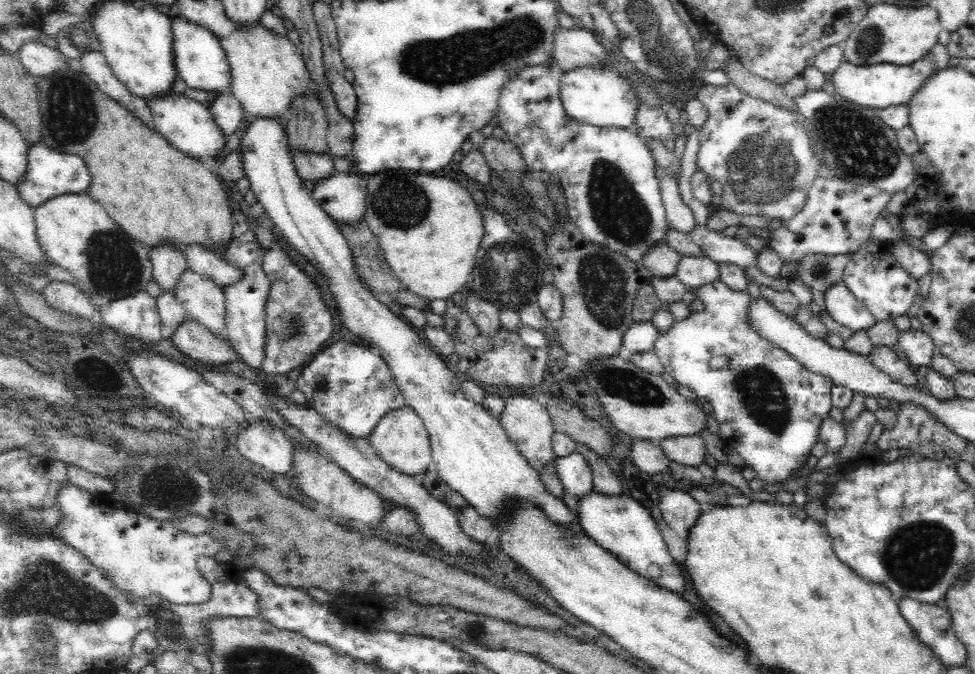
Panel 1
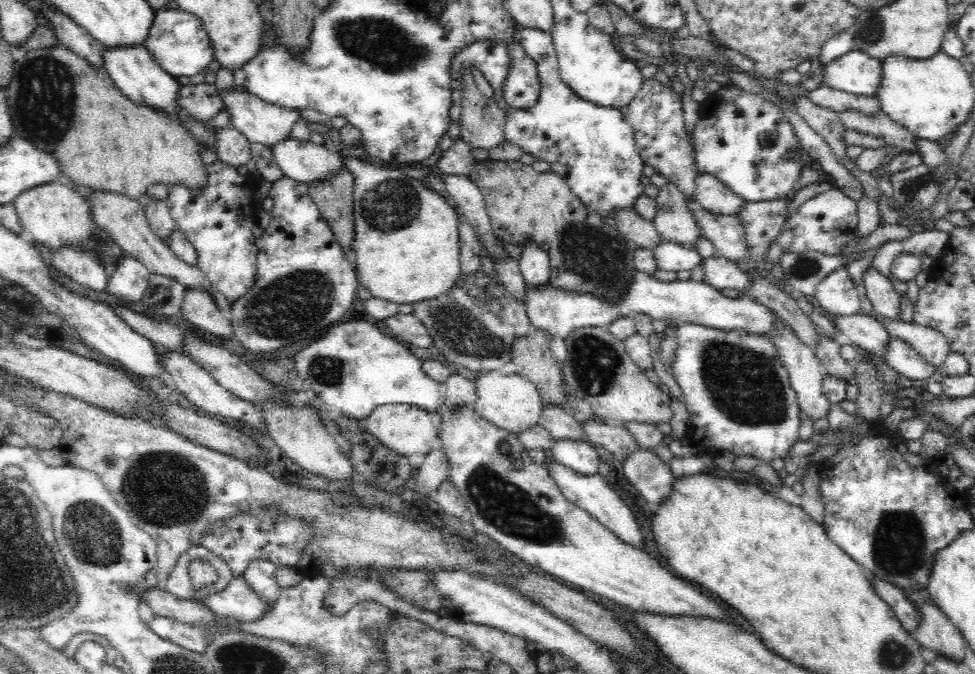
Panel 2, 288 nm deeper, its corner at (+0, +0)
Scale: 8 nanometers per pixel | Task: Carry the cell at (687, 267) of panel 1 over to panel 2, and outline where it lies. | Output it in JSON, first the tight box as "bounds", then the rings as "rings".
{"bounds":[652,242,704,272],"rings":[[[660,242],[652,252],[656,258],[658,270],[668,270],[668,272],[692,270],[704,260],[694,248],[682,246],[676,242]]]}

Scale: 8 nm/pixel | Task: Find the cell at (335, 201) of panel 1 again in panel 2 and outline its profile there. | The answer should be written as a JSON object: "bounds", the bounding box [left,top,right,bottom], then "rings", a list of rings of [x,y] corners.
{"bounds":[270,136,344,186],"rings":[[[286,136],[286,140],[274,144],[270,150],[286,178],[306,186],[318,180],[334,178],[340,168],[344,168],[344,158],[338,152],[326,150],[324,144],[314,144],[312,140],[308,142]]]}

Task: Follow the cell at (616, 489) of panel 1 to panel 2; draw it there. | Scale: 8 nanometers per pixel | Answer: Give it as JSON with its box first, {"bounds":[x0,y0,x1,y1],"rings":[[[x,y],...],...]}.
{"bounds":[538,406,584,440],"rings":[[[544,406],[544,412],[540,414],[538,426],[548,430],[548,434],[558,440],[584,440],[582,424],[574,420],[574,412],[568,408],[558,406]]]}

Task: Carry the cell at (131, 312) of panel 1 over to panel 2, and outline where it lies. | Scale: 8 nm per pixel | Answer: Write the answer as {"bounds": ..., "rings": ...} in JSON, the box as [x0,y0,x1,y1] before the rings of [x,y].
{"bounds":[106,256,152,302],"rings":[[[126,256],[120,260],[120,264],[116,266],[116,272],[110,276],[106,292],[122,300],[140,302],[146,288],[150,286],[150,280],[152,280],[152,274],[148,272],[148,268],[140,260]]]}

